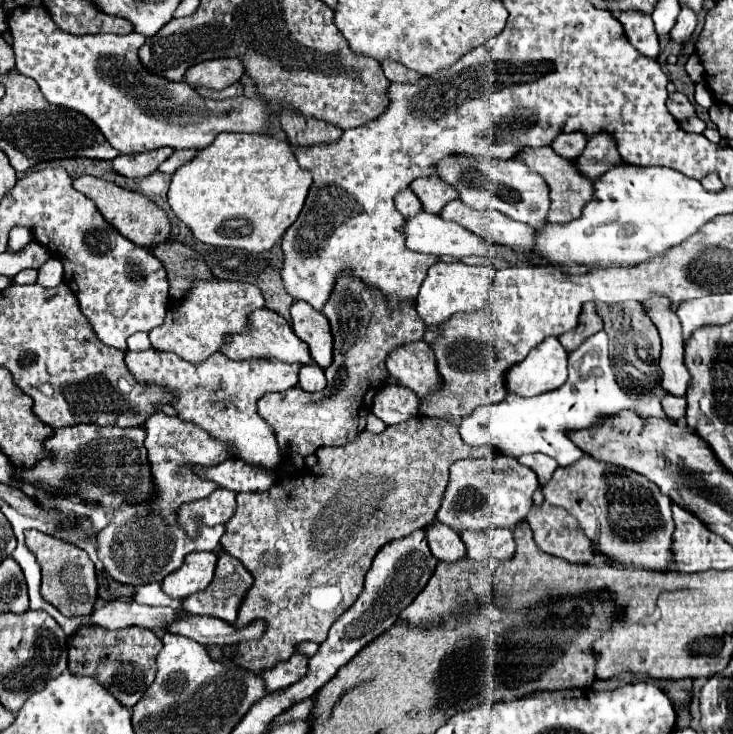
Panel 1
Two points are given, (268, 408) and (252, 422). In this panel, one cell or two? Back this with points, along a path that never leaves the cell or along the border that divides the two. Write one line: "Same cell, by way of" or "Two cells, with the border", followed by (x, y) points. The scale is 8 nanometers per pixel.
Two cells, with the border (275, 471), (275, 468), (281, 462), (279, 447), (272, 428), (258, 413), (257, 402), (265, 394), (287, 391), (298, 385)

